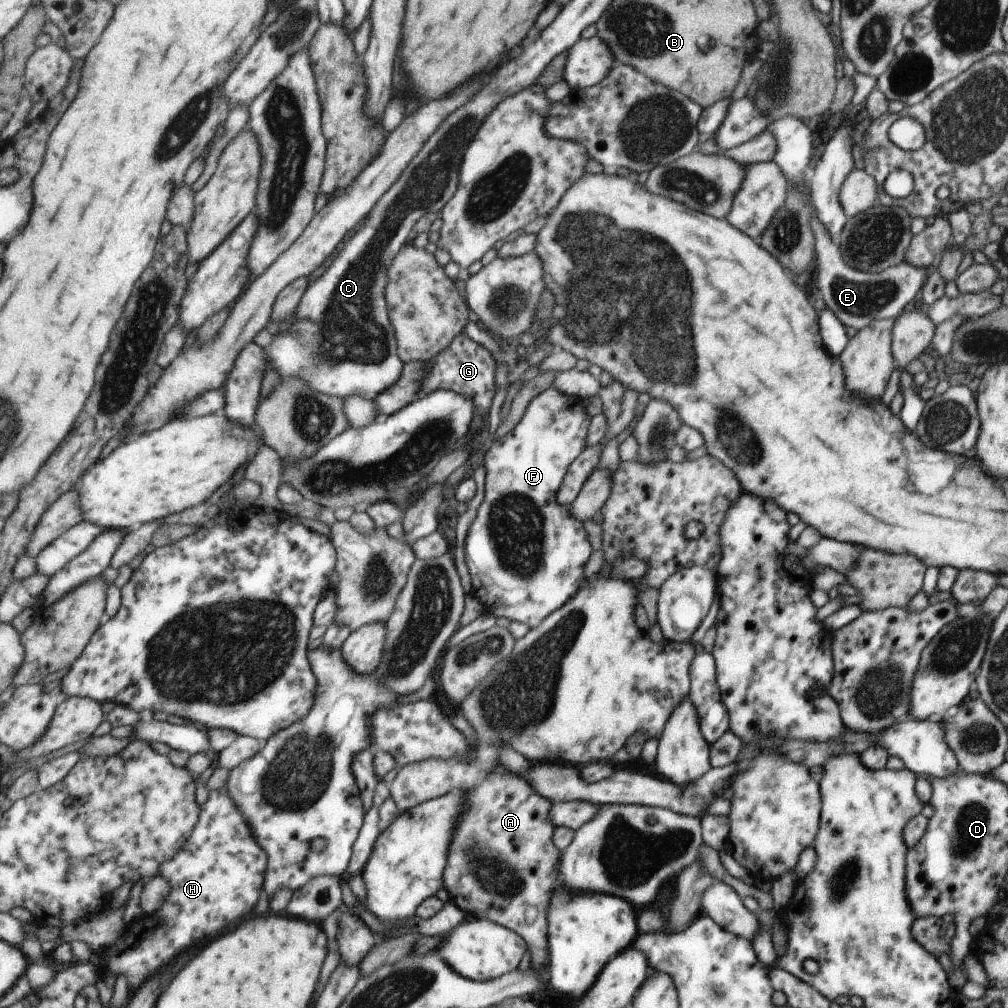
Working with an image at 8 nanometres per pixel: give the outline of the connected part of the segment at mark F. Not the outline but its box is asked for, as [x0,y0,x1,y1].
[464,387,590,627]

